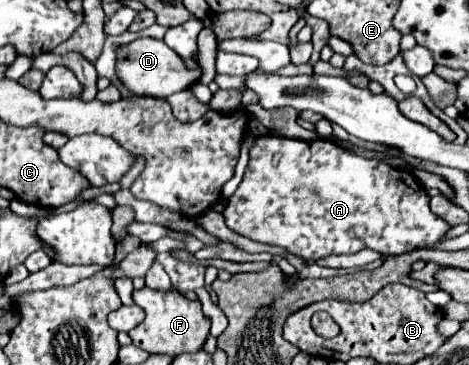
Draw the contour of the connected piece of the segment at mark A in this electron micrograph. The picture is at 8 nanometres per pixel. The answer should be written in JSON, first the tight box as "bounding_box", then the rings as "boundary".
{"bounding_box":[224,136,450,260],"boundary":[[[260,136],[254,146],[250,148],[250,162],[246,166],[246,174],[240,182],[240,186],[236,188],[236,192],[228,198],[228,206],[224,208],[224,218],[226,218],[226,226],[250,240],[256,240],[256,242],[264,242],[264,244],[272,244],[272,246],[280,246],[284,248],[286,252],[294,254],[294,256],[300,256],[304,260],[320,260],[320,258],[326,258],[326,256],[332,256],[332,254],[354,254],[358,250],[364,250],[364,248],[372,248],[384,256],[390,256],[390,254],[404,254],[404,252],[410,252],[410,250],[416,250],[416,248],[430,248],[430,246],[436,246],[438,242],[446,240],[446,232],[450,230],[450,224],[446,224],[442,218],[438,218],[436,214],[432,214],[430,210],[430,196],[426,194],[424,186],[412,176],[410,170],[404,170],[404,168],[392,168],[384,162],[378,162],[378,160],[366,160],[366,158],[360,158],[352,152],[348,152],[346,148],[334,144],[332,140],[310,140],[310,142],[304,142],[304,140],[290,140],[290,138],[272,138],[272,136]]]}

